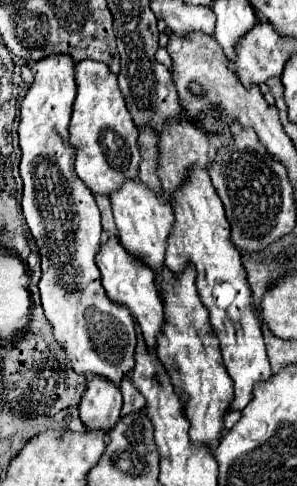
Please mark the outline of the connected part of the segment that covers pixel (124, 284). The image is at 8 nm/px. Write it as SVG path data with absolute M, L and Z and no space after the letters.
M110 236L106 242L102 242L100 250L96 252L96 266L102 272L102 284L106 288L106 294L110 294L110 300L126 306L134 320L140 324L144 340L148 348L156 346L156 334L162 330L164 324L164 306L154 282L154 272L142 264L142 260L134 260L126 248L120 244L118 236Z

